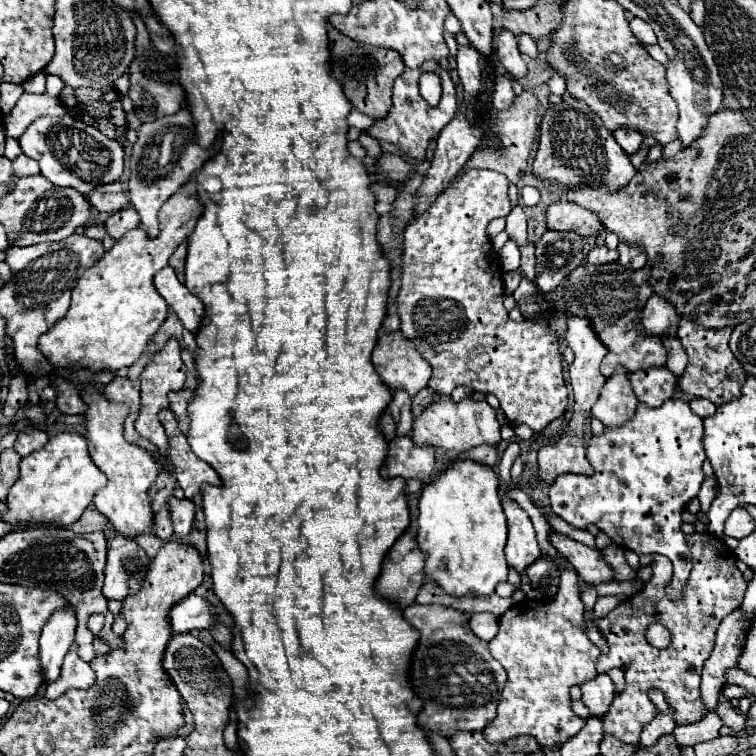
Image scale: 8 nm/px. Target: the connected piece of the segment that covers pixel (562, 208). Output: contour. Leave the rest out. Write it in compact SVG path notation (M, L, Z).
M554 202L546 208L546 226L548 230L562 230L562 232L576 232L580 236L598 236L604 228L594 214L586 212L586 208L574 206L572 202Z

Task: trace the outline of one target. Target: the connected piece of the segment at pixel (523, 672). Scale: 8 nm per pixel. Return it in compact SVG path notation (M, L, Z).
M564 558L560 562L566 568L560 570L560 586L552 602L536 602L534 608L532 600L516 602L504 612L500 630L488 644L492 656L508 674L498 702L498 716L484 730L490 744L504 744L526 734L536 738L542 748L554 748L576 736L586 722L572 712L570 688L598 674L596 660L600 650L584 632L584 604L580 600L578 576Z

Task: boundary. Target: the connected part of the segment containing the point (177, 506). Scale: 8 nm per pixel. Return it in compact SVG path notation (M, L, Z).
M168 498L166 500L168 508L170 508L170 516L172 516L172 526L174 526L174 534L184 538L186 534L190 534L192 528L192 518L194 518L194 510L196 510L196 502L194 500L178 500L178 498Z

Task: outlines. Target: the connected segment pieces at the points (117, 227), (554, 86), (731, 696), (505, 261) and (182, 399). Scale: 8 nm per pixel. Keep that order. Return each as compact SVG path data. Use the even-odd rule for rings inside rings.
M128 206L128 208L122 208L118 212L114 212L108 220L106 220L106 232L112 236L112 238L122 238L128 230L136 228L140 222L138 222L138 212Z
M558 72L552 74L552 78L550 78L550 92L558 94L558 96L562 96L566 92L566 80L564 80L562 74L558 74Z
M726 684L726 686L722 688L722 694L724 694L724 696L726 696L730 702L732 702L732 700L740 700L740 698L746 698L746 696L750 696L752 692L748 692L746 688L734 686L734 684L732 684L732 686L728 686L728 684Z
M508 240L502 250L500 250L500 260L502 260L502 270L510 272L510 270L518 270L520 266L520 250L518 244L514 240Z
M182 388L180 392L170 392L168 400L170 400L170 410L178 420L178 428L182 434L188 434L188 400L190 400L190 390Z

